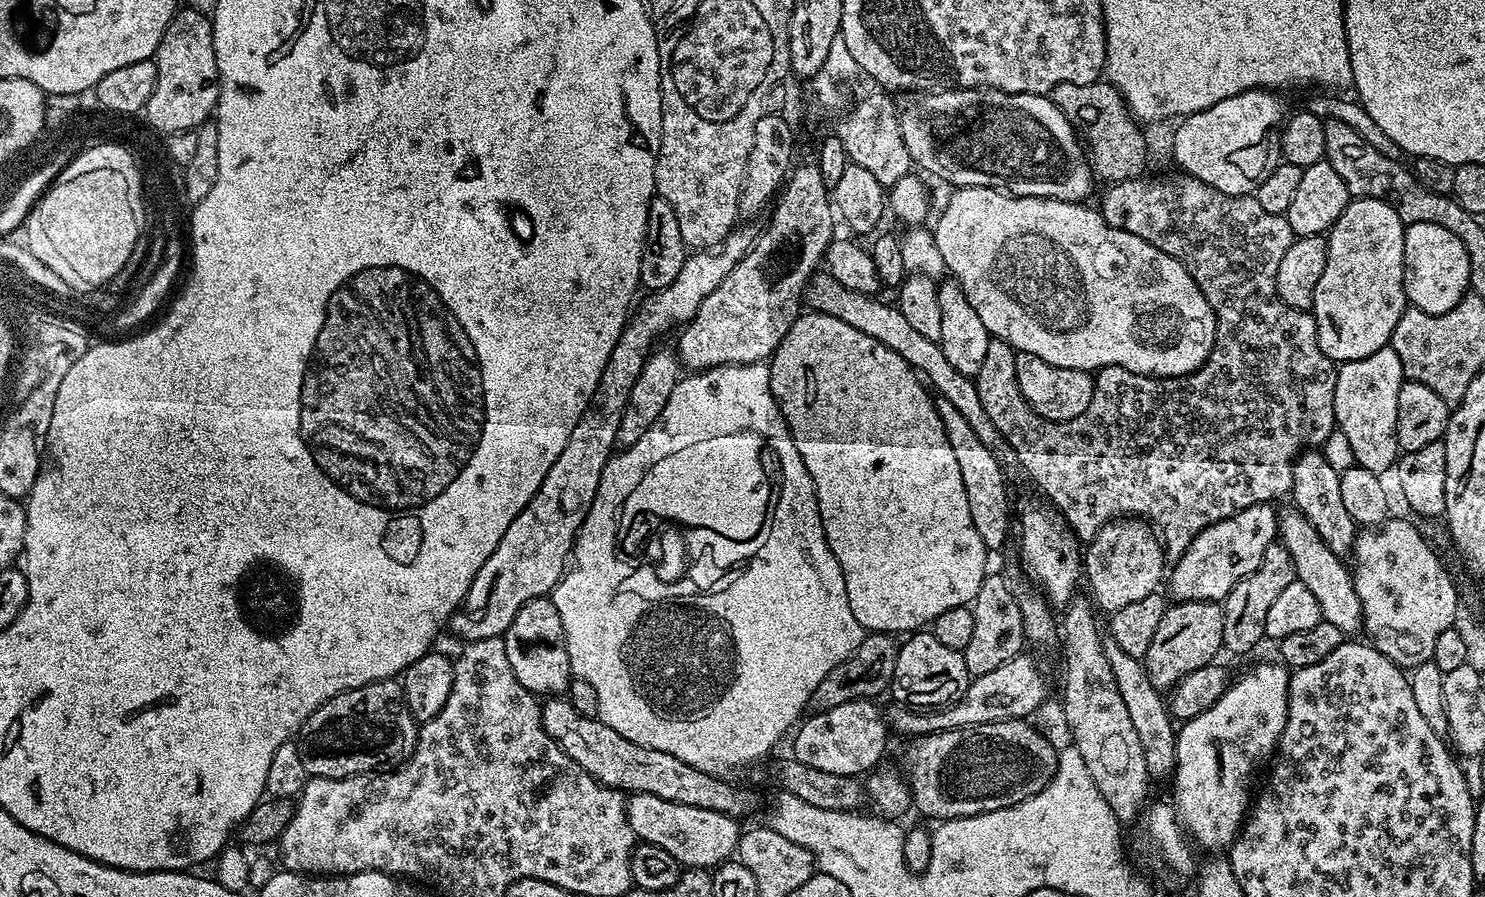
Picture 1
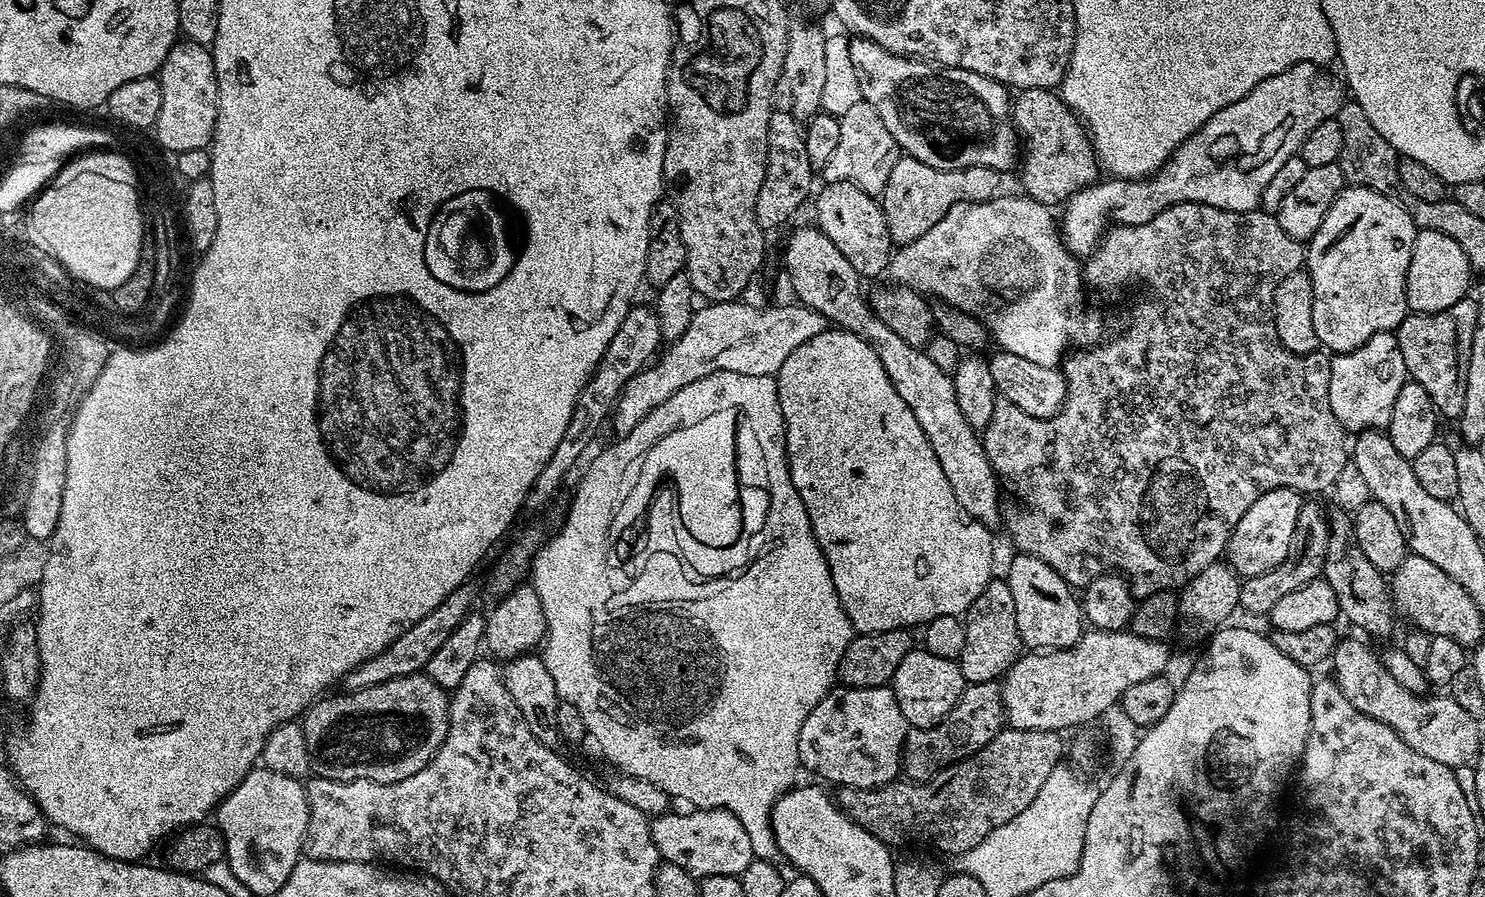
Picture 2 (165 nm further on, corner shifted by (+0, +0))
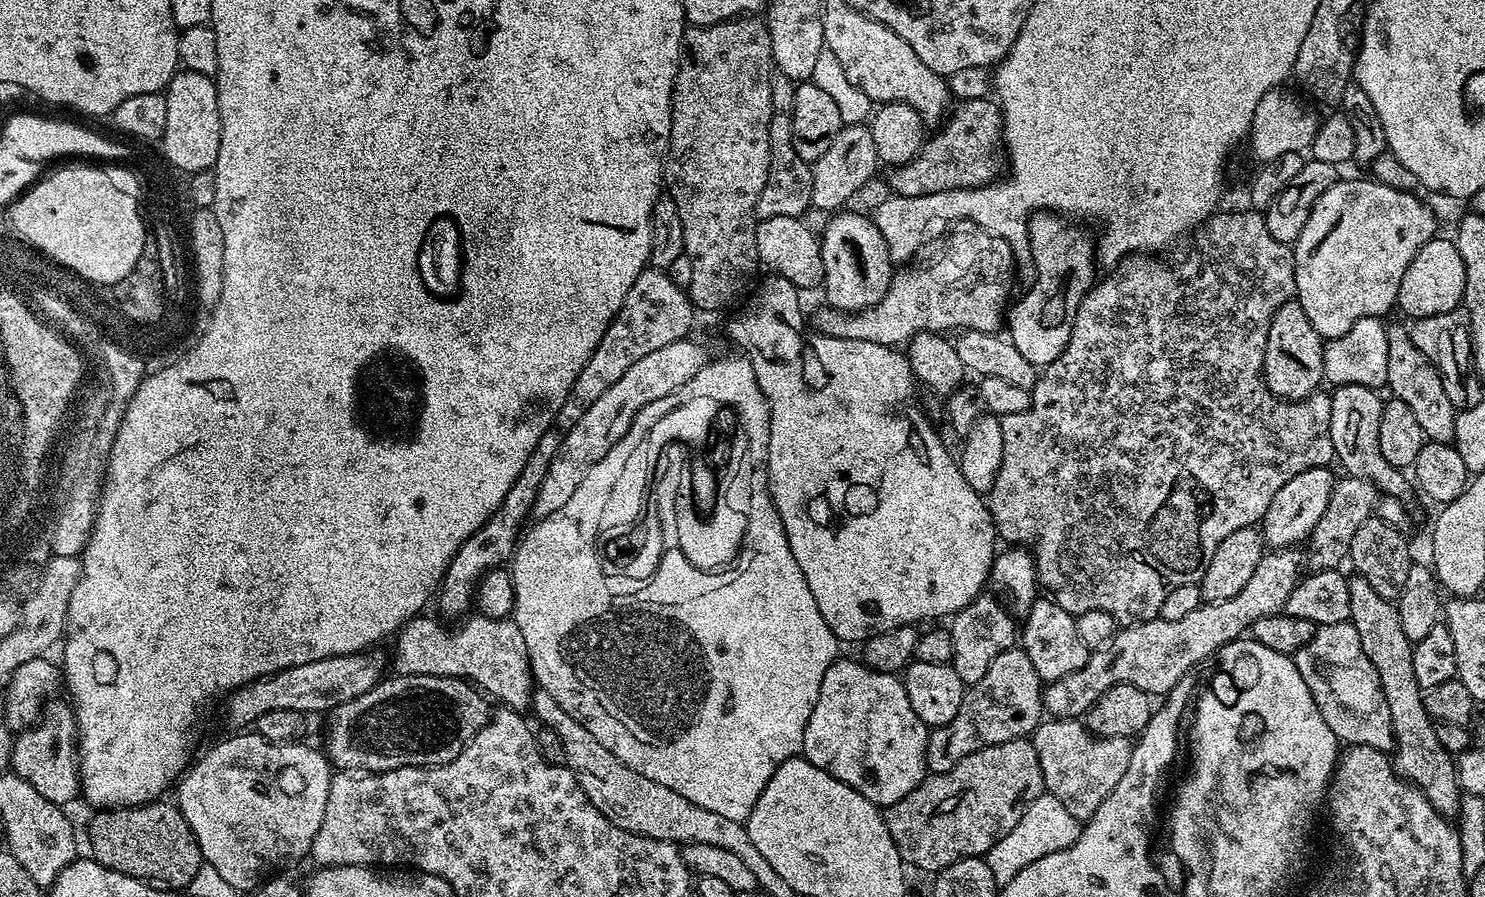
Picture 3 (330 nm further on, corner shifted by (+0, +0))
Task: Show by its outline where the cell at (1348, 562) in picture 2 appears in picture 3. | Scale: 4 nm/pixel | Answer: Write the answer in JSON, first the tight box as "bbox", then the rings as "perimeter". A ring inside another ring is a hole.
{"bbox":[1348,574,1462,818],"perimeter":[[[1355,574],[1348,576],[1350,586],[1350,622],[1358,630],[1358,642],[1362,642],[1362,654],[1370,658],[1380,679],[1384,701],[1390,714],[1394,737],[1394,767],[1403,780],[1415,784],[1421,794],[1434,806],[1434,810],[1445,818],[1459,813],[1462,793],[1456,783],[1456,761],[1443,748],[1435,734],[1436,724],[1424,709],[1422,690],[1418,678],[1414,678],[1412,661],[1413,641],[1406,638],[1402,622],[1398,622],[1395,603],[1382,598],[1366,582],[1366,578]]]}

